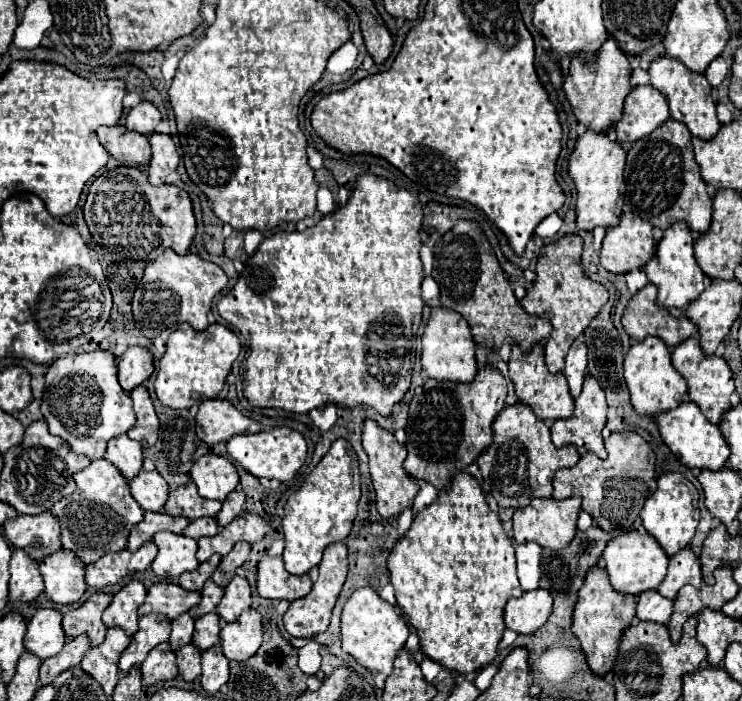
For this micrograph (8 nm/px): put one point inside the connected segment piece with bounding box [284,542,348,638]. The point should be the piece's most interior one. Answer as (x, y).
(310, 615)

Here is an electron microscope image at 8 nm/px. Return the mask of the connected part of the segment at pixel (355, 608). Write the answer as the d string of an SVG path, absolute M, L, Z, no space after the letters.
M372 588L356 590L342 612L342 650L352 656L360 666L372 672L390 676L392 662L400 648L404 648L410 630L404 618L396 612L394 606L384 602Z

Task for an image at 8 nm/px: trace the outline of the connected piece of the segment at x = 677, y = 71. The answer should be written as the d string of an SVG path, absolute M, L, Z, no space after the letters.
M670 56L656 58L650 64L648 72L650 72L652 88L662 92L668 100L670 118L676 120L676 122L682 122L690 130L692 136L702 138L702 140L712 140L712 136L716 136L716 132L720 130L720 122L716 118L716 102L714 102L712 88L706 80L706 76L690 72L682 62L674 60Z

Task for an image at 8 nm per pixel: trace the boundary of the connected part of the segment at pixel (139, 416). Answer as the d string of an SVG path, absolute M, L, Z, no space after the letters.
M136 386L130 392L130 398L134 402L134 412L136 412L136 424L128 430L128 436L132 440L138 440L144 448L152 446L158 438L158 416L152 406L152 400L148 396L148 390L144 386Z

